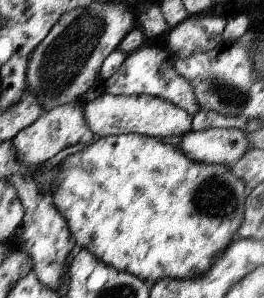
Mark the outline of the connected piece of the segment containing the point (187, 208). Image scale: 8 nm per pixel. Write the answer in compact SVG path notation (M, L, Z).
M119 134L118 136L105 136L104 138L98 138L98 141L94 140L88 143L86 148L82 148L80 152L76 152L64 158L58 168L58 176L56 176L56 188L52 192L50 199L53 202L53 206L58 208L58 212L62 214L68 228L70 228L70 234L72 239L76 242L77 249L86 248L98 261L101 261L104 265L112 266L116 270L132 274L141 278L153 282L158 280L164 280L164 278L172 278L172 280L192 280L192 278L198 278L202 274L206 274L214 262L218 262L220 254L224 254L228 250L228 246L234 241L234 234L236 230L240 228L242 220L244 220L244 213L246 210L246 195L244 182L240 178L236 178L229 167L223 164L204 164L204 162L194 162L190 158L186 158L182 154L180 148L176 148L176 145L164 144L160 142L156 137L146 136L143 134Z

